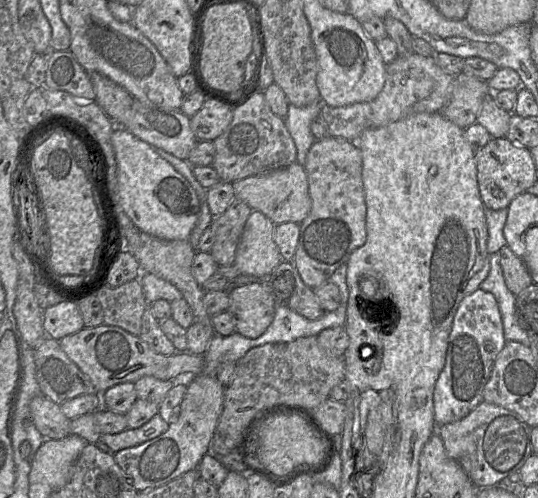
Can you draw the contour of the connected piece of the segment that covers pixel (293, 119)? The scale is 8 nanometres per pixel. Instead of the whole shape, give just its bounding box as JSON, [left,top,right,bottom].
[284,101,323,166]

